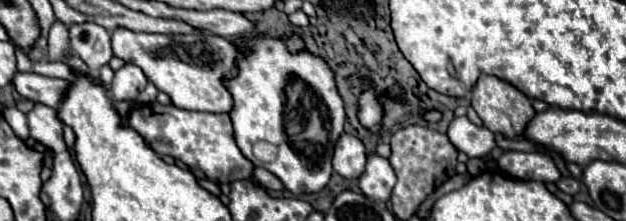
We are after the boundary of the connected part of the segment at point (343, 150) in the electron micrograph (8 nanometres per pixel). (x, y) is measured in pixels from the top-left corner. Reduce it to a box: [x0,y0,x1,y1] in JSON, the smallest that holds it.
[333,134,367,178]

